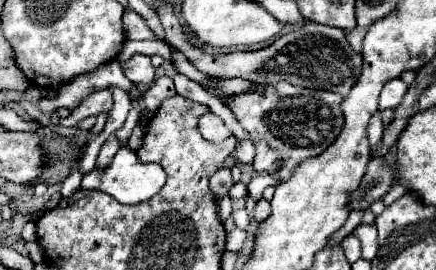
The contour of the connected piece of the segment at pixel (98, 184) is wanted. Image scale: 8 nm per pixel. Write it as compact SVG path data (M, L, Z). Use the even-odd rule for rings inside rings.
M128 147L118 149L112 165L108 169L94 169L92 173L82 177L82 187L84 189L96 189L96 191L104 191L108 195L112 195L116 201L120 203L142 203L148 201L150 197L154 197L166 183L166 173L164 169L160 169L160 165L156 163L142 163L138 161L136 153L130 151Z

